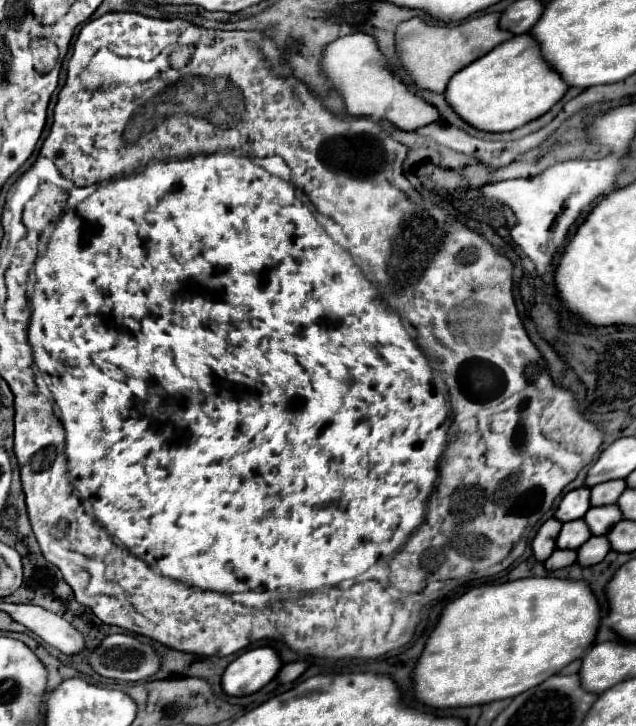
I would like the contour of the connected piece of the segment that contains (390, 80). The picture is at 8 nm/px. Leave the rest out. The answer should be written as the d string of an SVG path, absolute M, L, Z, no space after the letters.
M356 32L330 42L322 50L320 68L340 94L346 112L350 116L368 116L372 120L388 120L400 130L416 130L438 120L438 110L426 104L422 98L406 90L400 78L392 76L384 66L384 56L368 34Z

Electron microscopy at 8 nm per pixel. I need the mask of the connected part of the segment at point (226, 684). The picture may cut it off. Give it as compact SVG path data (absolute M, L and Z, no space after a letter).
M260 646L246 650L232 660L222 674L222 690L228 696L248 696L264 688L280 670L280 658L274 648Z

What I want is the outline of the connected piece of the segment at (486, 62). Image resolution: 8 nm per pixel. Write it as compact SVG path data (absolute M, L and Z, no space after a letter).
M522 34L496 46L490 54L478 58L464 70L458 70L444 90L444 100L476 130L510 132L546 114L566 90L568 86L562 78L558 78L550 66L544 66L536 42L528 34Z

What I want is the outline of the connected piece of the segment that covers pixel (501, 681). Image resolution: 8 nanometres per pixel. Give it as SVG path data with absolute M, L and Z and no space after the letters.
M522 578L504 584L480 584L448 602L430 632L424 650L412 670L416 700L432 708L480 706L494 700L514 698L530 686L560 672L566 664L580 658L592 646L600 622L600 606L582 580L562 578Z

